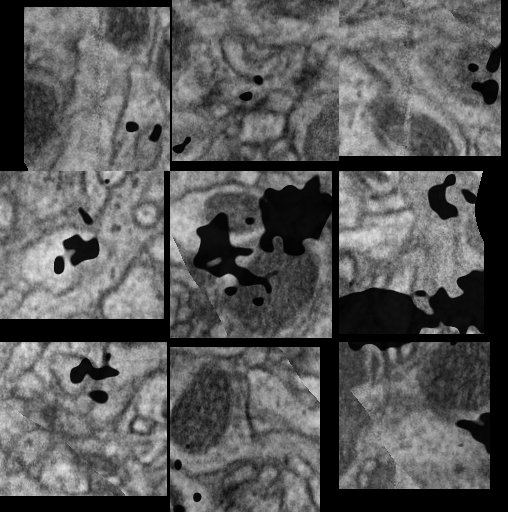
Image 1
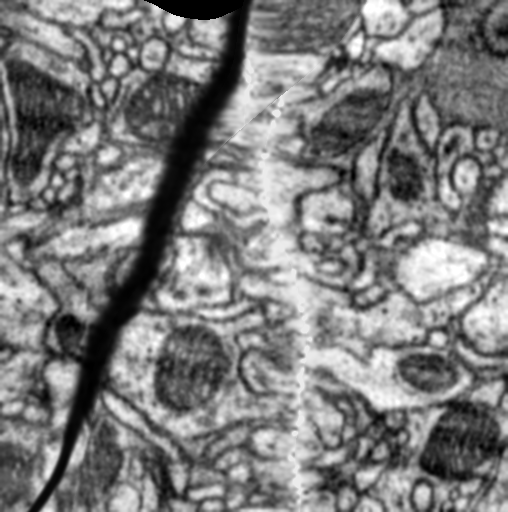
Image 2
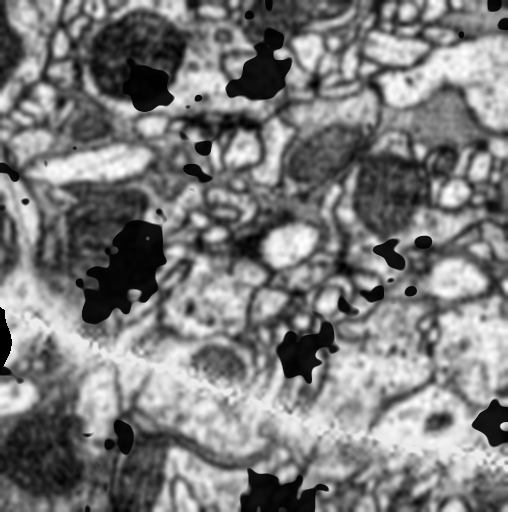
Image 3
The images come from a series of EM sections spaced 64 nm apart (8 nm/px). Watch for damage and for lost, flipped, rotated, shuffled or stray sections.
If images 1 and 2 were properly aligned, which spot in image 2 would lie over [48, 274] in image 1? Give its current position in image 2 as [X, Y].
[404, 282]

